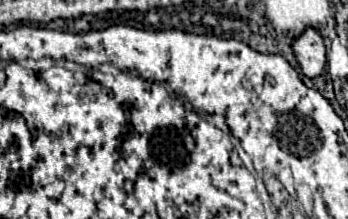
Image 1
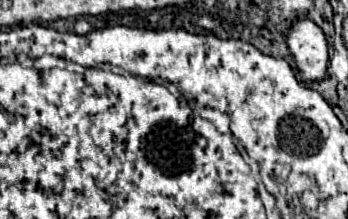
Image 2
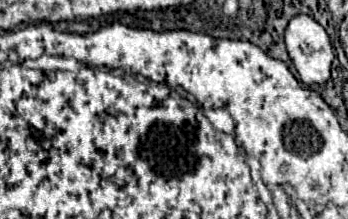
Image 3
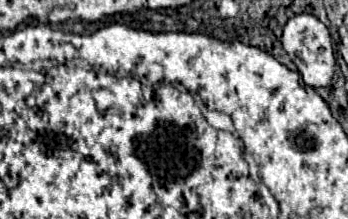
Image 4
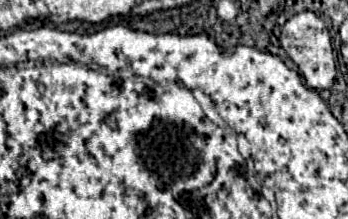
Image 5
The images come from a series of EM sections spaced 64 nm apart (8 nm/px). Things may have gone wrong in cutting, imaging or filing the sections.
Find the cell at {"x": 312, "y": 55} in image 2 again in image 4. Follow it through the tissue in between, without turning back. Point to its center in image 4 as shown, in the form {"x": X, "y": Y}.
{"x": 308, "y": 43}

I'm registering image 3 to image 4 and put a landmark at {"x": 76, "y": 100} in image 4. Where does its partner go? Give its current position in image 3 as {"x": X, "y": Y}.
{"x": 76, "y": 100}

